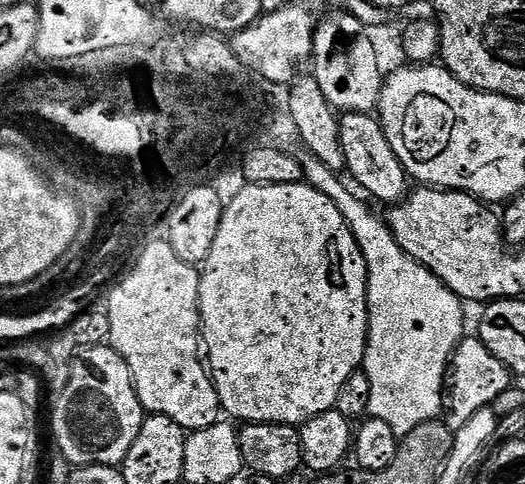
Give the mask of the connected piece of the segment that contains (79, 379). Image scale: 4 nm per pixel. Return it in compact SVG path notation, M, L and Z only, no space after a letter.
M110 345L89 346L71 366L69 384L58 391L55 411L51 414L51 430L55 433L58 453L72 467L118 467L133 448L145 411L133 384L133 376L125 360Z

